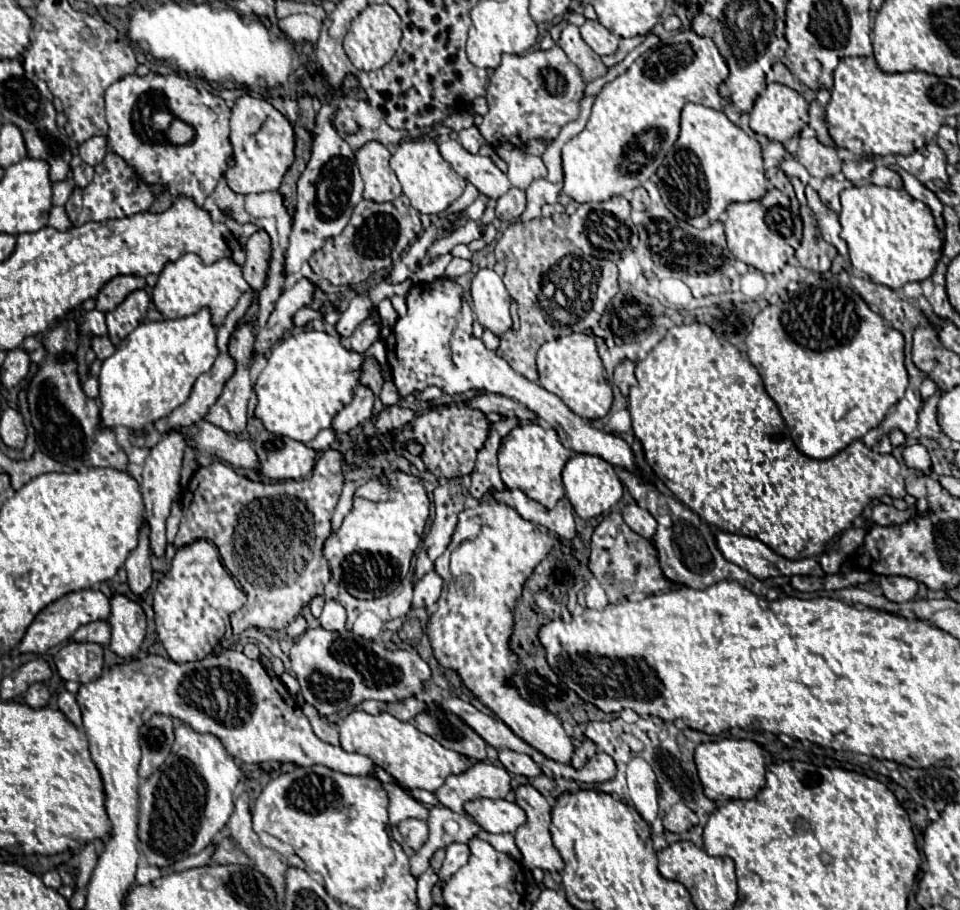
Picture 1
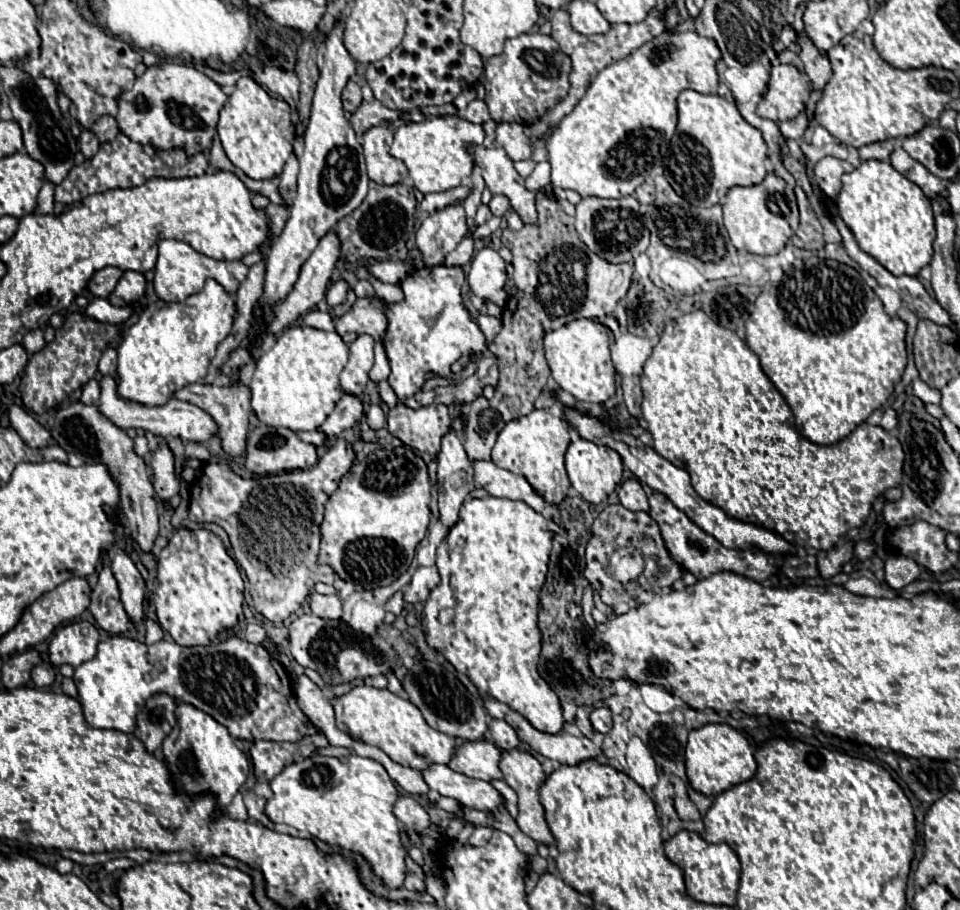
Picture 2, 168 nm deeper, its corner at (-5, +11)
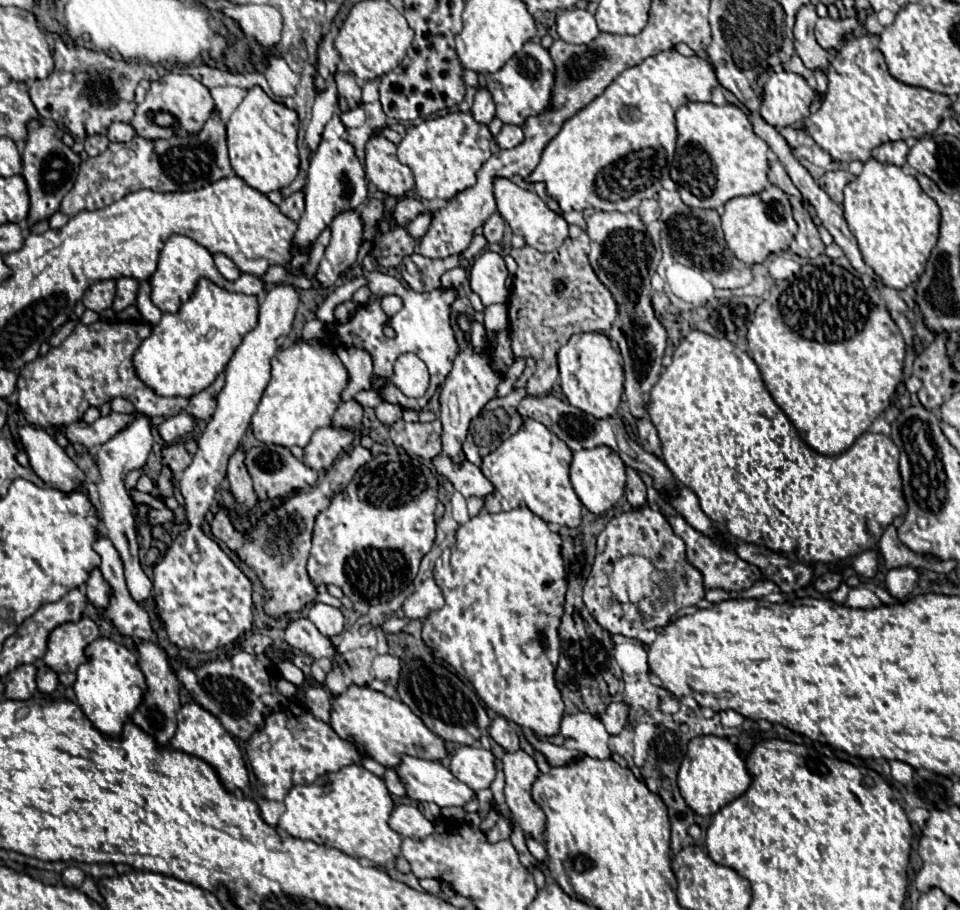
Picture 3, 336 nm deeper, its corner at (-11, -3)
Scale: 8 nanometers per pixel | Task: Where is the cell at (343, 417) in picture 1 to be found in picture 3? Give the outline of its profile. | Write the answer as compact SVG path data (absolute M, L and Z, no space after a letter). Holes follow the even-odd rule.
M328 426L314 432L310 444L304 448L304 464L316 470L326 470L338 458L338 454L354 442L354 432L342 426Z

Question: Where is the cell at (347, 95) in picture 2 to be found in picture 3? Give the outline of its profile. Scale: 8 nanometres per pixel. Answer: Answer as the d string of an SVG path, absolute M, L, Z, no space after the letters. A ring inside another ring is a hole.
M336 74L336 84L338 84L338 102L340 102L340 110L348 112L360 106L360 88L354 82L352 76L344 76L344 74Z

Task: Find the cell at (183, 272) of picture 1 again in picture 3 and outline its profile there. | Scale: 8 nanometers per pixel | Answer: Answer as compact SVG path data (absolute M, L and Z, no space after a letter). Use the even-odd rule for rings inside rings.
M170 236L160 252L160 260L158 260L158 270L156 274L150 278L150 286L152 286L152 302L162 310L162 312L170 312L176 314L180 310L180 304L186 302L194 290L200 278L208 278L214 284L218 284L220 288L226 288L228 292L242 292L248 296L258 296L264 290L264 284L258 276L252 274L242 274L238 280L230 282L226 280L214 266L212 262L212 254L202 248L200 244L196 244L194 240L186 238L186 236Z

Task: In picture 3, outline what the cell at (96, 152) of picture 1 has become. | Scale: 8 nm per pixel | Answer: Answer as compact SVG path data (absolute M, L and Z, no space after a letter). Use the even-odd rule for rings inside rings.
M116 122L108 128L108 140L110 142L128 142L134 138L134 128L130 124L124 124L124 122Z

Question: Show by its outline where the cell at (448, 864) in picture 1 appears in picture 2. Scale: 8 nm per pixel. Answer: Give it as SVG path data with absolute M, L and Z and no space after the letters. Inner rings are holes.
M476 826L476 830L474 830L474 834L470 836L470 840L468 840L468 844L476 844L476 846L486 846L486 842L490 840L490 836L492 836L492 828L488 828L488 826Z

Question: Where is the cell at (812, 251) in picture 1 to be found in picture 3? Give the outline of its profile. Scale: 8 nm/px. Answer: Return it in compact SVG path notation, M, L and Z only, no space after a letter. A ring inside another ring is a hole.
M789 196L789 202L793 210L793 216L798 223L798 231L792 242L797 254L804 258L814 259L824 254L825 245L822 244L818 230L814 226L813 219L809 212L804 208L802 200L794 196Z

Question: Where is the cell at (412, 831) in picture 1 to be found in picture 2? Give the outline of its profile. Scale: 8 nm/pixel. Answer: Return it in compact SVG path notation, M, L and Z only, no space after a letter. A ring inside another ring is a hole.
M400 796L398 802L394 804L394 816L408 828L422 832L430 826L428 812L410 796Z

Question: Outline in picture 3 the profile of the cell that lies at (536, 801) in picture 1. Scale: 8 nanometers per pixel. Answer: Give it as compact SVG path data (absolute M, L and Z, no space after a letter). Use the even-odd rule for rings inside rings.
M518 750L514 754L506 752L502 764L506 774L504 796L512 816L516 818L524 834L542 840L546 830L546 816L532 800L532 784L540 776L536 762L524 750Z

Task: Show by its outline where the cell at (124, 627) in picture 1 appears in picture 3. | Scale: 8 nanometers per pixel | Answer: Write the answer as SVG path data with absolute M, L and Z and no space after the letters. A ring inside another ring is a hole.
M142 416L140 420L134 420L124 432L120 432L120 436L108 440L108 444L102 444L102 448L98 452L98 468L100 468L100 476L102 476L102 482L98 484L100 520L102 520L100 528L102 528L102 534L106 534L106 538L120 552L128 590L138 604L142 604L144 600L150 598L152 582L144 574L140 560L138 560L138 542L136 542L138 530L136 530L136 518L134 518L134 502L132 502L128 490L124 488L124 476L134 468L142 468L146 464L150 450L152 450L152 426L150 426L150 420L146 416Z

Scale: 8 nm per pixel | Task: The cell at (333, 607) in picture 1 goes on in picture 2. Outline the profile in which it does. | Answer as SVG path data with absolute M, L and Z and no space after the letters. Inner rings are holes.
M312 592L310 594L310 610L320 618L338 620L342 616L342 602L336 594L334 596L324 596L324 594Z

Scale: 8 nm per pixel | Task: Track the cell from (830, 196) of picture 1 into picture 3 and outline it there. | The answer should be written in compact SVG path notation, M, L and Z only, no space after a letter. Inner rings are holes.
M832 170L832 172L826 172L820 180L818 180L818 184L820 184L820 188L836 202L836 204L842 204L842 190L844 190L844 186L848 184L848 182L852 182L854 180L854 176L850 174L850 172L846 172L846 170Z

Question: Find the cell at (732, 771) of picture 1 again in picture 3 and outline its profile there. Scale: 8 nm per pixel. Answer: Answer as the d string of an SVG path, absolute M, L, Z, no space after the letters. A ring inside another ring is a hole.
M698 736L692 738L688 744L688 752L682 760L680 772L678 772L678 788L686 804L700 816L714 816L720 808L742 796L752 784L752 776L748 772L746 760L736 750L734 744L730 744L728 738L720 736Z

